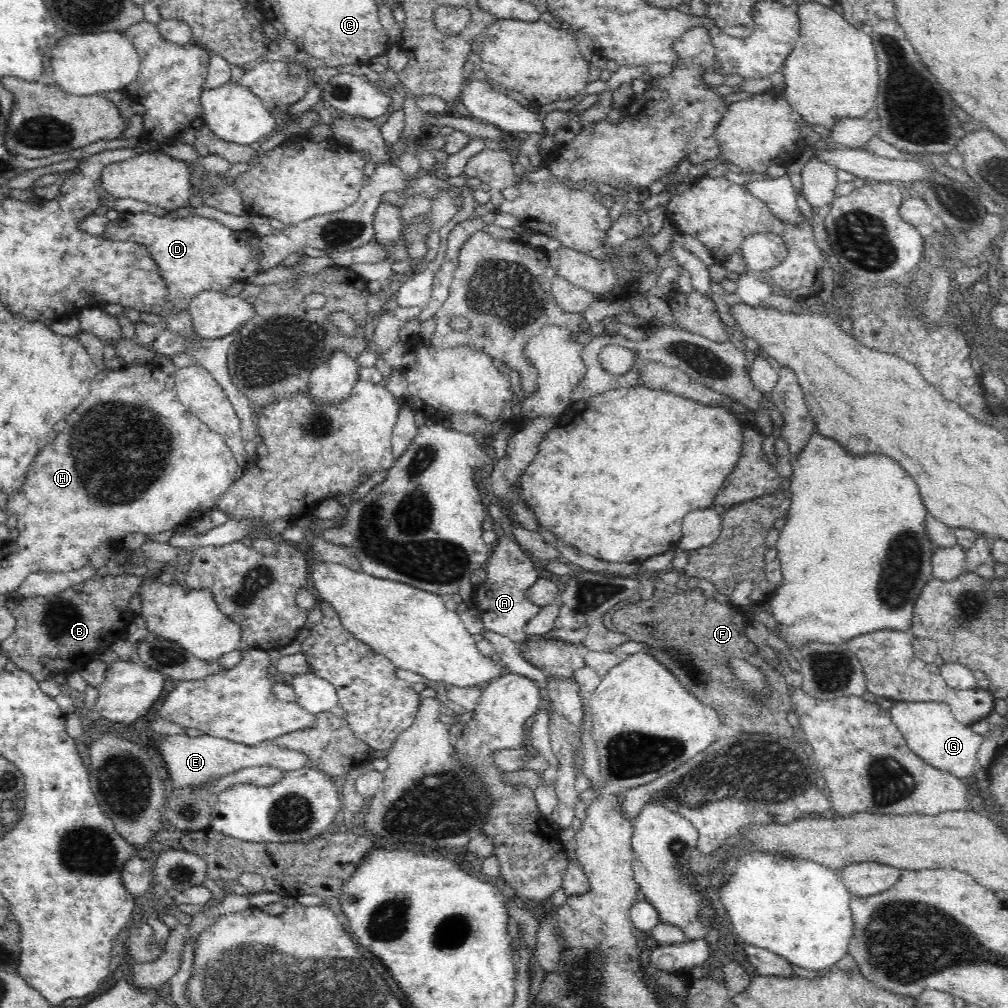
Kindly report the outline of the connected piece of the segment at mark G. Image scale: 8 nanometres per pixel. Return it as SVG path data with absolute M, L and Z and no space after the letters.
M897 701L888 712L910 749L926 763L958 778L975 774L978 768L976 752L983 742L982 735L975 733L971 726L962 724L947 704Z

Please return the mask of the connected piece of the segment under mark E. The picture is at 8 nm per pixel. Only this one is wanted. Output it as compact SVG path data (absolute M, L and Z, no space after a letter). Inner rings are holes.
M181 734L164 736L154 745L159 751L160 759L165 762L174 789L181 789L185 786L197 789L204 783L215 781L229 772L249 766L272 766L284 771L295 771L309 766L308 756L304 753L279 747L273 741L264 741L254 746L248 746L210 735L190 737Z

